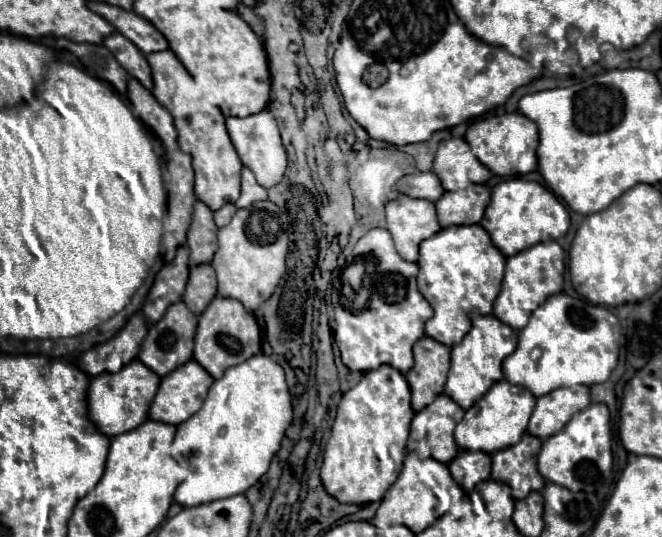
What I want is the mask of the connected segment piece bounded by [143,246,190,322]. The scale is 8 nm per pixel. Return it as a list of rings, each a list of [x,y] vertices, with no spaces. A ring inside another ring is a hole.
[[[179,247],[174,260],[165,264],[155,276],[155,282],[143,304],[143,314],[149,322],[157,322],[171,304],[181,300],[189,278],[188,259],[188,247]]]

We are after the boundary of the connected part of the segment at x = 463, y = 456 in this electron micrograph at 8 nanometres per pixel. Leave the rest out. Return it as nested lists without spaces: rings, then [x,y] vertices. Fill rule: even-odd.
[[[459,452],[449,464],[449,472],[453,480],[467,492],[475,488],[475,484],[483,482],[491,474],[491,456],[485,452]]]

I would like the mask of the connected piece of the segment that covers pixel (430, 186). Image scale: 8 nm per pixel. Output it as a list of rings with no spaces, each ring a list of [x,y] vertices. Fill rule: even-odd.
[[[433,172],[407,174],[395,184],[395,190],[407,196],[413,196],[413,198],[429,200],[429,202],[437,202],[445,192],[439,178]]]

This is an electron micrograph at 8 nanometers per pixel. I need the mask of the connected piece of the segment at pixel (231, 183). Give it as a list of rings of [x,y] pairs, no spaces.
[[[171,50],[155,52],[147,56],[147,62],[153,70],[153,96],[169,108],[169,112],[175,118],[175,128],[179,132],[179,146],[183,152],[189,152],[193,156],[193,170],[195,170],[195,196],[205,202],[211,210],[219,210],[227,202],[235,202],[239,198],[239,180],[241,180],[241,160],[229,140],[229,134],[225,130],[225,116],[219,110],[219,106],[211,102],[201,102],[203,98],[189,98],[183,92],[173,94],[173,82],[171,82],[171,70],[185,70],[185,66],[179,62],[179,58]]]

